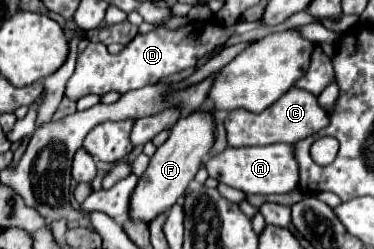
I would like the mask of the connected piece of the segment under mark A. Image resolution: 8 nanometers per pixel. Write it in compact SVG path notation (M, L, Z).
M268 145L268 147L226 147L222 153L214 155L206 163L208 175L218 179L220 183L240 189L246 195L272 195L272 193L288 193L294 191L298 183L298 167L292 159L292 145Z

